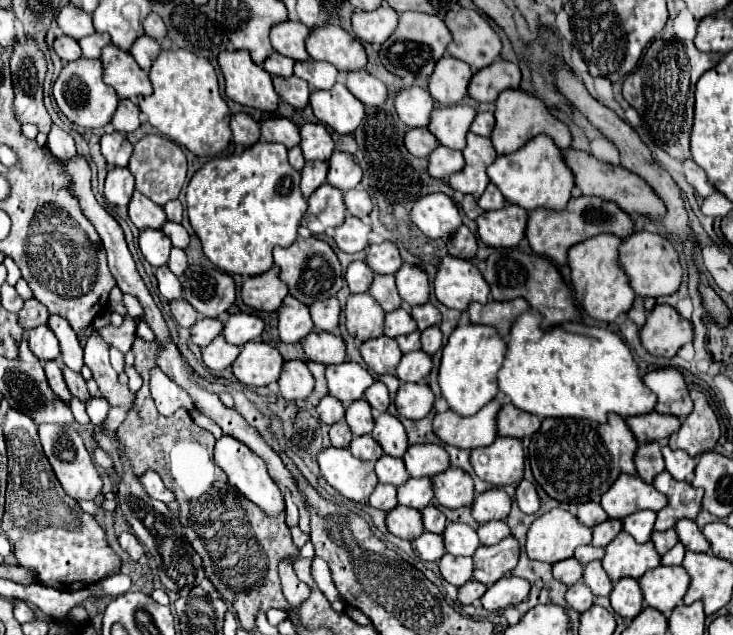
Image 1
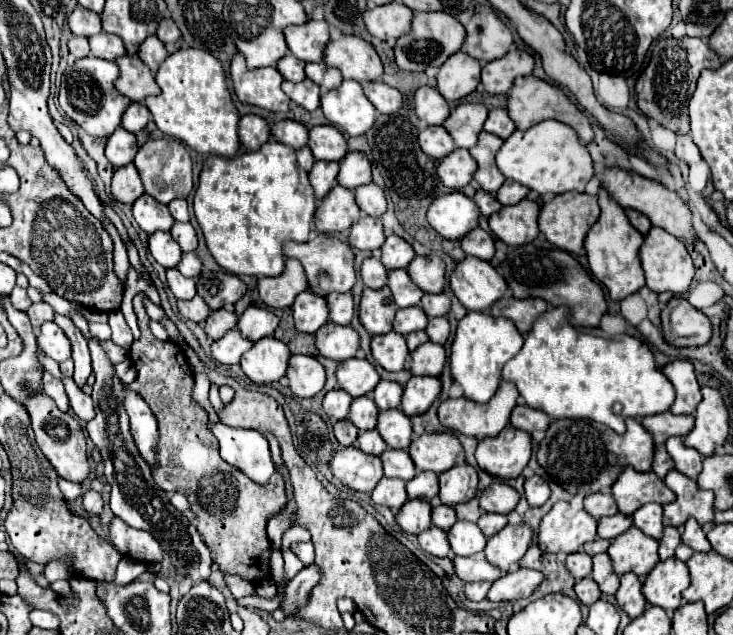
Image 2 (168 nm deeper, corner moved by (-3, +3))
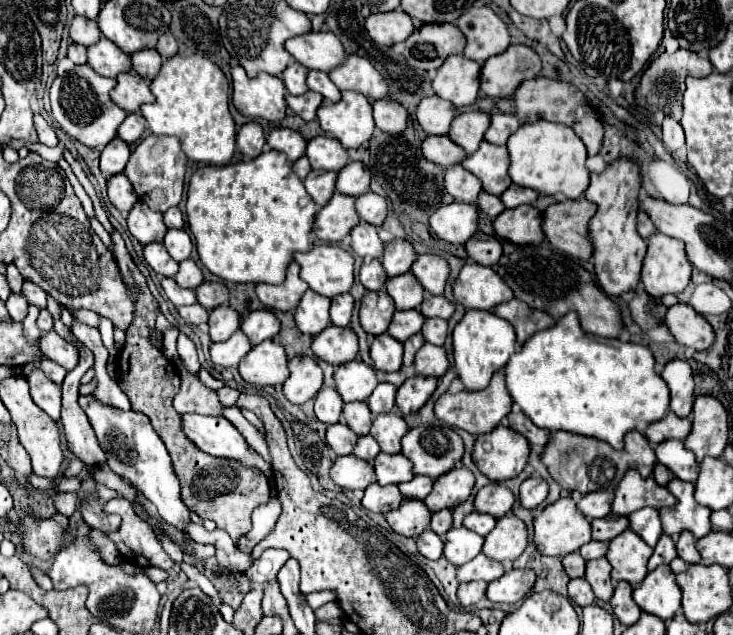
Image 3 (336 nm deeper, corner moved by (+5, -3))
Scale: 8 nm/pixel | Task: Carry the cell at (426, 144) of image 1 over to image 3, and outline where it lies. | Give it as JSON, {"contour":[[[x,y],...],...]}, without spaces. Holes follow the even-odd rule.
{"contour":[[[428,136],[422,142],[422,154],[428,162],[440,164],[444,168],[462,162],[462,158],[466,156],[466,152],[454,144],[448,136]]]}

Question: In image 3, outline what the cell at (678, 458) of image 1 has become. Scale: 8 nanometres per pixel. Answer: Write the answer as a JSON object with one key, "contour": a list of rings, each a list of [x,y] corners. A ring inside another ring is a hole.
{"contour":[[[666,440],[656,446],[656,458],[660,464],[670,468],[676,478],[696,482],[698,462],[690,450],[684,448],[682,440]]]}

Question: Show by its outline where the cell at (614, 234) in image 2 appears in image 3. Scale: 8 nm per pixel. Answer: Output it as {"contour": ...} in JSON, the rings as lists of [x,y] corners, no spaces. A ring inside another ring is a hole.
{"contour":[[[616,160],[604,168],[600,174],[590,176],[590,186],[584,196],[596,202],[598,210],[588,226],[588,238],[592,242],[592,262],[600,288],[608,296],[620,296],[624,292],[636,290],[640,282],[640,264],[646,252],[646,242],[636,232],[636,196],[640,190],[640,172],[632,160]]]}

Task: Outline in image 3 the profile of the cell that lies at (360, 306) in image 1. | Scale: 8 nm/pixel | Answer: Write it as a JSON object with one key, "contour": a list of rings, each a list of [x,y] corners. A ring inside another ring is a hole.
{"contour":[[[366,292],[358,310],[360,324],[366,334],[380,336],[388,330],[388,324],[394,314],[394,300],[388,296],[388,292]]]}

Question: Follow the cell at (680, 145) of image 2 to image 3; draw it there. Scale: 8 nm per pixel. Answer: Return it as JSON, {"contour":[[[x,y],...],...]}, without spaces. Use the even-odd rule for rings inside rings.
{"contour":[[[670,116],[664,118],[664,122],[662,122],[662,142],[678,158],[684,156],[684,148],[686,148],[684,130],[682,130],[682,126],[680,126],[680,122],[676,118],[670,118]]]}

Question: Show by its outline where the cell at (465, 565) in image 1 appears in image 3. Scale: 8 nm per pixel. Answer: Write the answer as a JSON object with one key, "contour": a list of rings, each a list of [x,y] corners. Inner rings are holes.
{"contour":[[[478,554],[474,560],[456,568],[458,582],[474,582],[474,580],[492,582],[492,580],[500,578],[502,574],[504,574],[502,564],[496,564],[494,560],[488,560],[484,554]]]}

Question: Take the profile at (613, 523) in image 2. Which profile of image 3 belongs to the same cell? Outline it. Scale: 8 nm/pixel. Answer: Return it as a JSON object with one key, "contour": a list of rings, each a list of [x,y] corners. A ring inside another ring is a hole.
{"contour":[[[606,516],[600,520],[592,520],[592,540],[610,542],[618,534],[622,534],[628,528],[626,516]]]}

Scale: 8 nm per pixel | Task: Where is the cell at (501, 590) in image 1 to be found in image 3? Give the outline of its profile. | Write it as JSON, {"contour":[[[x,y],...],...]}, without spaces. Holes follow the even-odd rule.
{"contour":[[[514,568],[504,576],[500,576],[500,580],[494,580],[488,584],[486,598],[498,604],[516,604],[530,594],[534,582],[536,582],[536,574],[532,570]]]}

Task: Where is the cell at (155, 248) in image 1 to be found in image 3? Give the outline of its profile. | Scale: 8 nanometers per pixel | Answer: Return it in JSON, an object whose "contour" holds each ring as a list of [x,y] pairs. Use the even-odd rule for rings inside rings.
{"contour":[[[152,242],[144,246],[144,258],[154,268],[154,272],[162,276],[174,276],[178,272],[178,262],[168,254],[166,246],[162,242]]]}

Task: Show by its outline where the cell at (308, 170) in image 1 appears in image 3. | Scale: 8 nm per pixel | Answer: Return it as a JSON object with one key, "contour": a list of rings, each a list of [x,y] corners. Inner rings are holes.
{"contour":[[[312,170],[304,180],[308,194],[318,206],[324,206],[332,198],[334,184],[336,184],[336,172],[326,172],[326,170]]]}

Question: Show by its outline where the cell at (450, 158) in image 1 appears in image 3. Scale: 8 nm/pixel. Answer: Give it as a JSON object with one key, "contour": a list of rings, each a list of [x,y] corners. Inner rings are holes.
{"contour":[[[454,164],[444,172],[444,188],[456,202],[476,202],[482,184],[472,172],[462,168],[462,164]]]}

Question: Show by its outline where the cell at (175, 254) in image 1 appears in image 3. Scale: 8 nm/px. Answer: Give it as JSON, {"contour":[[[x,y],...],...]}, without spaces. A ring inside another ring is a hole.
{"contour":[[[184,260],[184,262],[180,262],[180,270],[178,270],[178,274],[174,276],[174,280],[182,286],[182,288],[190,288],[190,290],[194,290],[200,282],[202,282],[202,270],[194,264],[194,260]]]}

